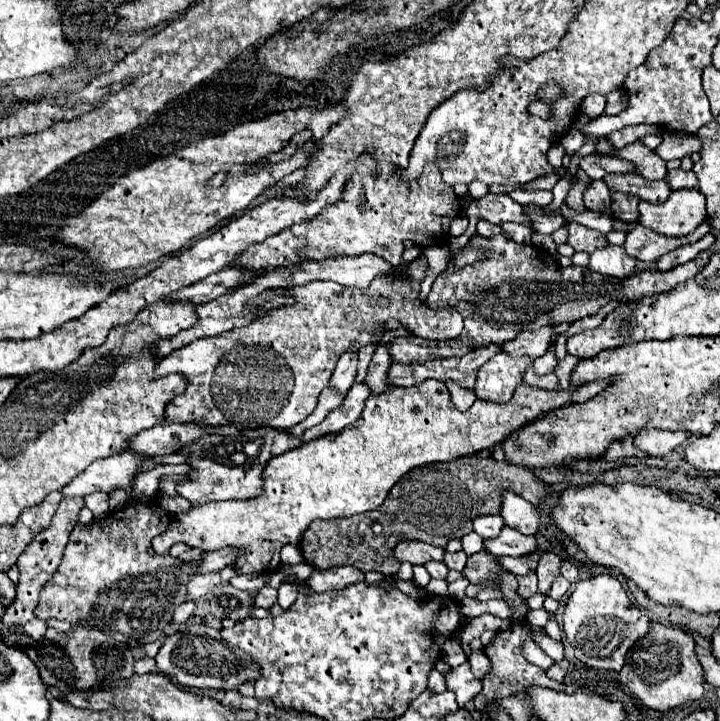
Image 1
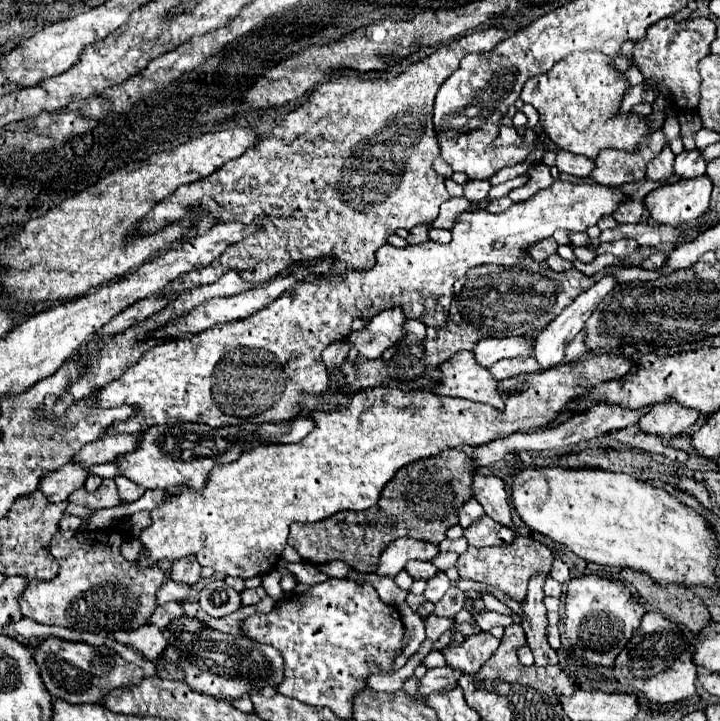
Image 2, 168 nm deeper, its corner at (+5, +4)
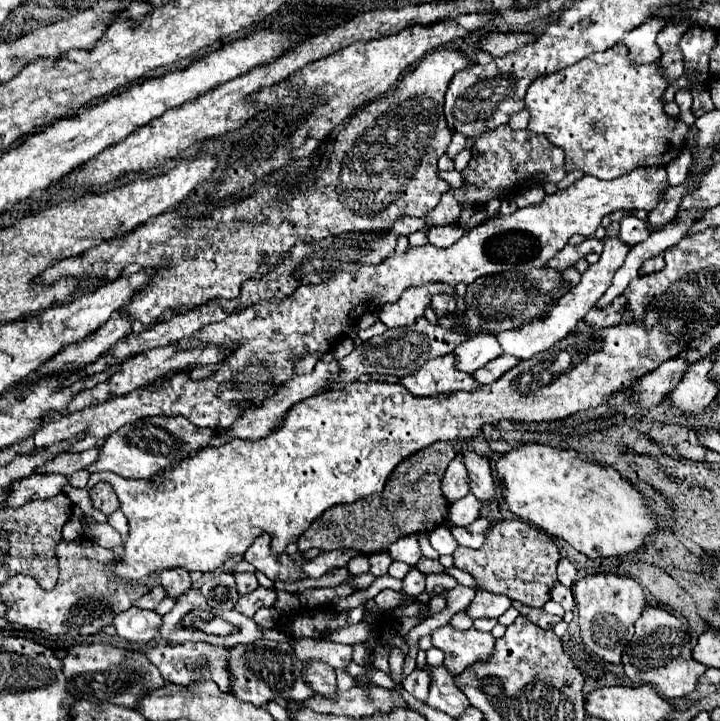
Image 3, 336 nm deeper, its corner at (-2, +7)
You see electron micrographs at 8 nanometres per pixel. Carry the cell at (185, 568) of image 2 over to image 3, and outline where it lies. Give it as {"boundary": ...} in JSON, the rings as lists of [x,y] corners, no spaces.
{"boundary":[[[163,570],[159,572],[161,586],[165,586],[165,596],[167,598],[179,598],[183,592],[191,588],[191,576],[187,570]]]}

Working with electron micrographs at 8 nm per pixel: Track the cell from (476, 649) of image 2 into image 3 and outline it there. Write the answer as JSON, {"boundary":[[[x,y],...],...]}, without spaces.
{"boundary":[[[451,624],[437,628],[431,634],[431,642],[445,652],[443,664],[451,674],[461,674],[473,662],[491,658],[495,646],[495,638],[489,632],[479,632],[475,628],[455,630]]]}

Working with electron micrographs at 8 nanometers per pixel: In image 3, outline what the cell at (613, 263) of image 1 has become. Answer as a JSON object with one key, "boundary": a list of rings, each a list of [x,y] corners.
{"boundary":[[[627,216],[621,220],[621,240],[627,242],[627,244],[637,244],[637,242],[643,242],[646,238],[649,238],[649,228],[647,228],[647,222],[635,218],[635,216]]]}

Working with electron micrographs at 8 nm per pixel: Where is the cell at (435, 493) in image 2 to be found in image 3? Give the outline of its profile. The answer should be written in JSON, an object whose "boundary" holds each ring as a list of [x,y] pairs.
{"boundary":[[[435,442],[417,454],[411,454],[393,470],[379,496],[375,494],[353,504],[331,506],[325,514],[315,518],[313,526],[309,526],[309,530],[305,530],[305,534],[297,540],[299,550],[305,552],[309,548],[321,548],[327,552],[337,548],[353,548],[365,556],[371,556],[387,550],[387,546],[401,536],[435,530],[435,526],[441,526],[449,514],[439,486],[449,462],[455,456],[457,452],[449,442]]]}

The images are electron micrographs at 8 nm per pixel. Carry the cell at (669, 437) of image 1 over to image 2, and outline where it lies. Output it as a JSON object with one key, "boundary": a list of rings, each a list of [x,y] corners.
{"boundary":[[[668,401],[662,405],[650,407],[650,411],[640,417],[638,425],[642,433],[670,439],[688,431],[696,423],[698,415],[700,413],[696,409],[686,409]]]}

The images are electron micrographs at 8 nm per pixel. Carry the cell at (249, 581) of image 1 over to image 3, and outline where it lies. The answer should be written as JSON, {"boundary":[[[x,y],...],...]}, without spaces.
{"boundary":[[[235,574],[235,580],[237,580],[237,590],[239,590],[239,594],[249,594],[249,592],[253,592],[259,584],[257,584],[257,578],[255,578],[255,574]]]}

